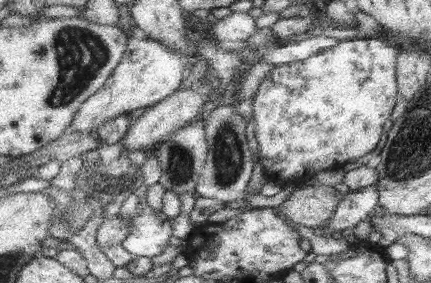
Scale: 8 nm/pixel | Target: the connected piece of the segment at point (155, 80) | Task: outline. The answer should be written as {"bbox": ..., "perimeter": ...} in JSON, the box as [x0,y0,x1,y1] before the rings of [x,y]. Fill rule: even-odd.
{"bbox":[72,33,188,132],"perimeter":[[[138,33],[128,39],[128,48],[123,57],[123,61],[115,68],[111,77],[107,80],[105,86],[98,91],[97,94],[91,96],[79,109],[78,114],[75,115],[72,123],[72,131],[77,132],[91,132],[93,125],[97,127],[105,122],[111,121],[113,118],[119,117],[121,114],[127,114],[135,109],[148,109],[153,107],[157,102],[163,101],[165,98],[173,95],[176,91],[181,89],[183,85],[183,71],[188,67],[186,55],[177,50],[171,50],[171,47],[165,44],[149,39],[147,36]]]}

